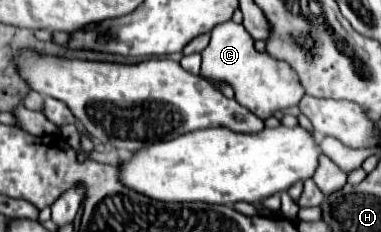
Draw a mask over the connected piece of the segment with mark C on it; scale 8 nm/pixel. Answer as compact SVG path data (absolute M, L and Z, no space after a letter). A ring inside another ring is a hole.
M232 20L226 24L218 24L210 32L210 36L212 38L210 38L208 48L202 50L200 76L228 82L236 92L236 100L244 108L252 110L252 114L266 120L266 118L274 116L278 110L296 106L302 100L304 90L302 90L302 84L298 82L298 74L292 70L292 66L288 66L282 60L272 58L266 52L264 54L256 52L254 40L242 24L236 24Z

